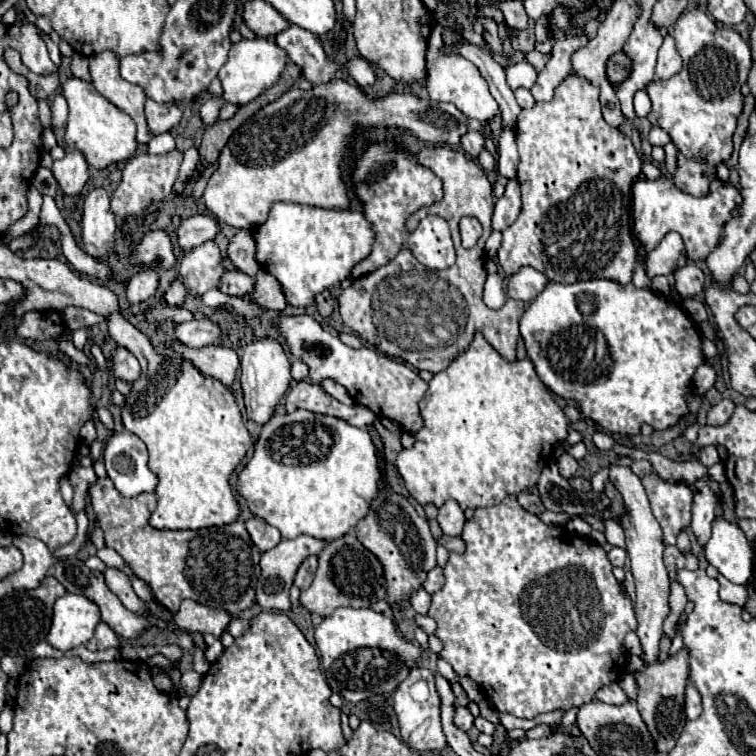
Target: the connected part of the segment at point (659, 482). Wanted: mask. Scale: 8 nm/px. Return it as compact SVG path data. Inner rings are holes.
M657 473L641 479L651 511L663 529L665 545L675 545L677 535L691 523L693 491L687 483L667 483Z

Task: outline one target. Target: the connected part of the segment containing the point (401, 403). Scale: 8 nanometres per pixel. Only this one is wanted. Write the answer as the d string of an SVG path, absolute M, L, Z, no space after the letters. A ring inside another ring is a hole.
M309 315L279 317L277 329L281 331L289 351L309 365L309 377L313 383L319 385L323 379L331 377L347 389L347 393L355 403L369 407L379 417L387 417L399 423L403 431L415 435L423 427L419 401L427 391L427 383L419 377L417 369L411 369L409 365L395 361L371 347L361 347L361 349L349 347L337 335L327 333Z

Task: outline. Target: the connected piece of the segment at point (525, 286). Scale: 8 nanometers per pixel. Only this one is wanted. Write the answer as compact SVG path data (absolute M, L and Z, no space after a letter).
M523 267L521 271L517 271L515 275L509 277L507 295L513 299L531 303L545 289L547 283L549 283L549 279L541 271L533 269L533 267Z

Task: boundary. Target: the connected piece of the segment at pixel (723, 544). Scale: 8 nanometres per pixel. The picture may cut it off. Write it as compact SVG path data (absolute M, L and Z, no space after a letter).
M721 503L715 507L715 519L713 519L713 535L709 543L705 545L705 557L707 561L731 583L747 583L751 577L751 565L753 565L753 549L745 537L745 533L739 529L739 525L729 523L723 517Z

